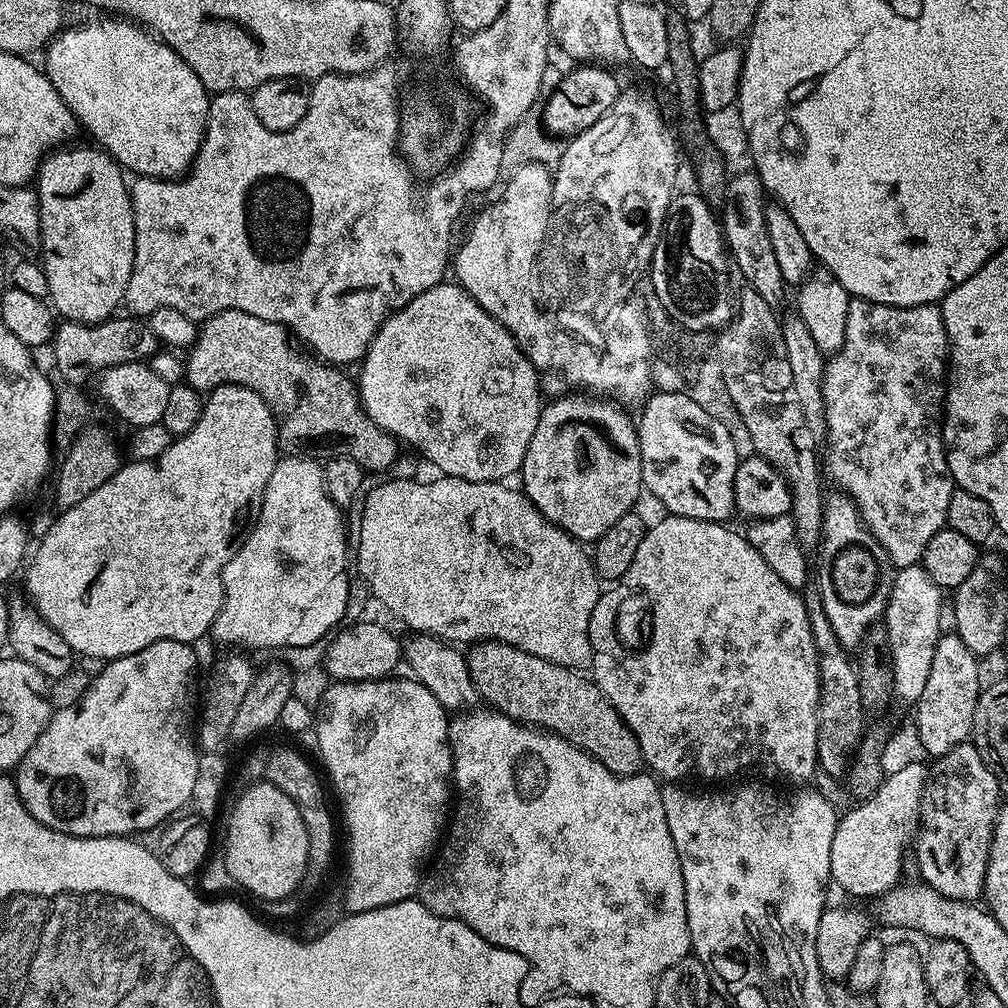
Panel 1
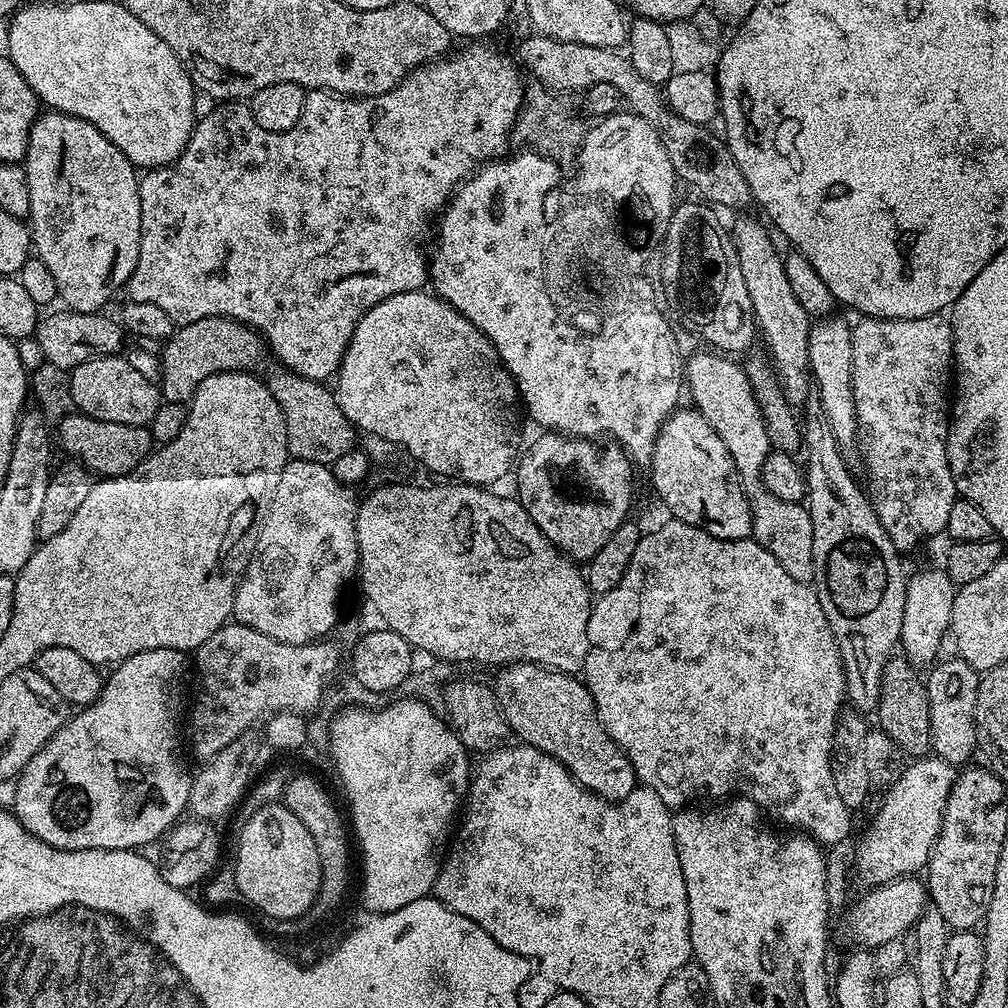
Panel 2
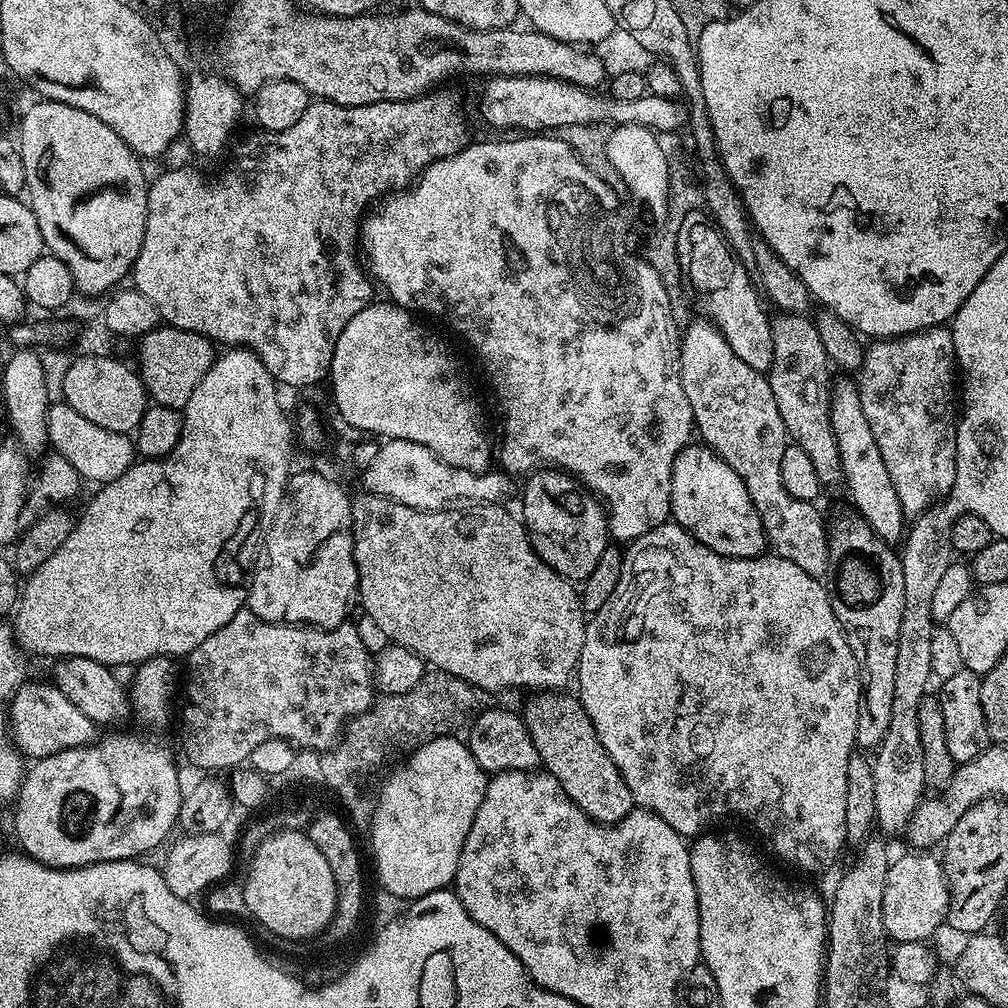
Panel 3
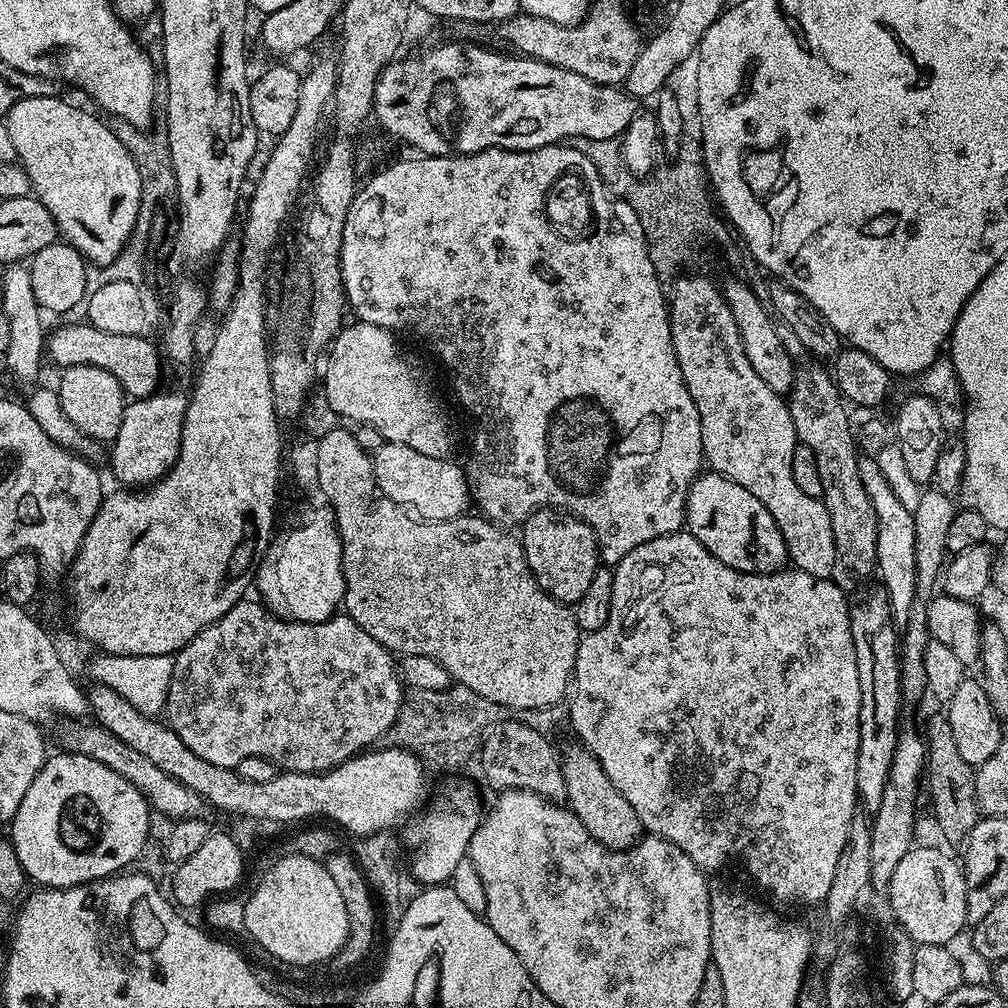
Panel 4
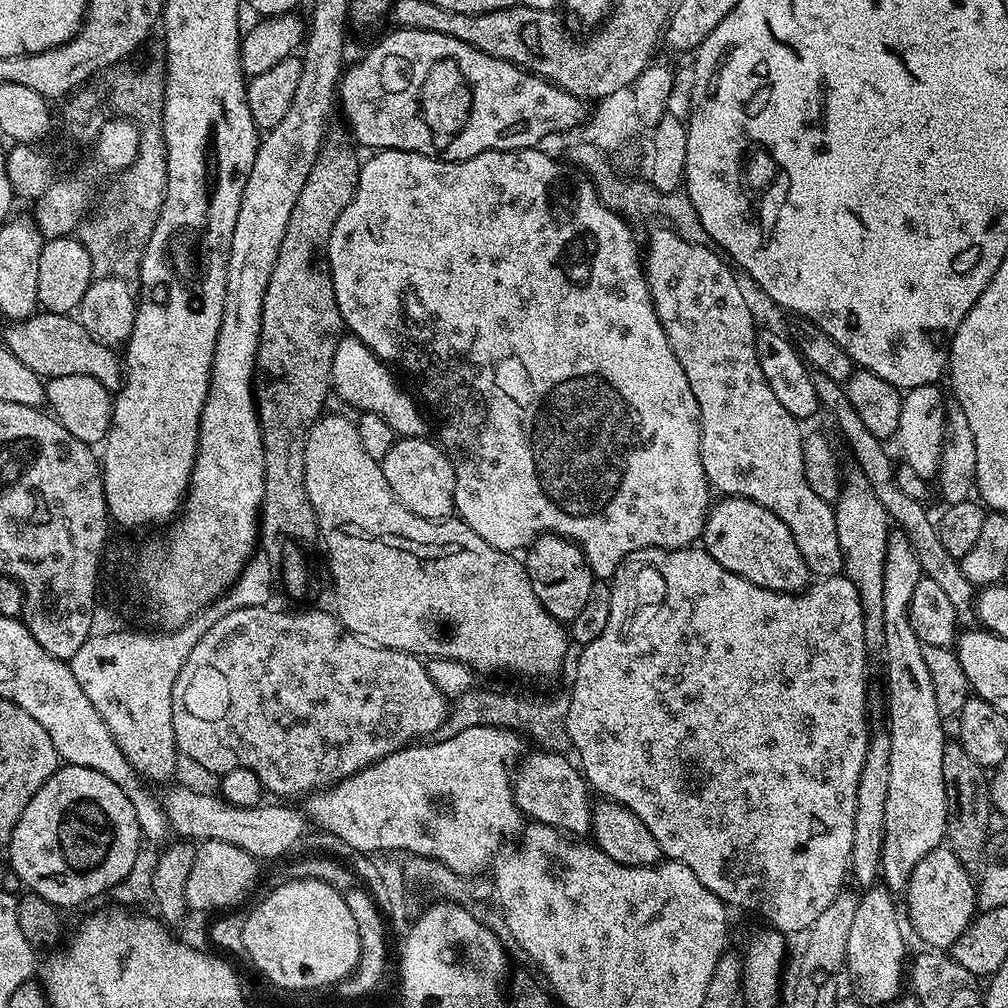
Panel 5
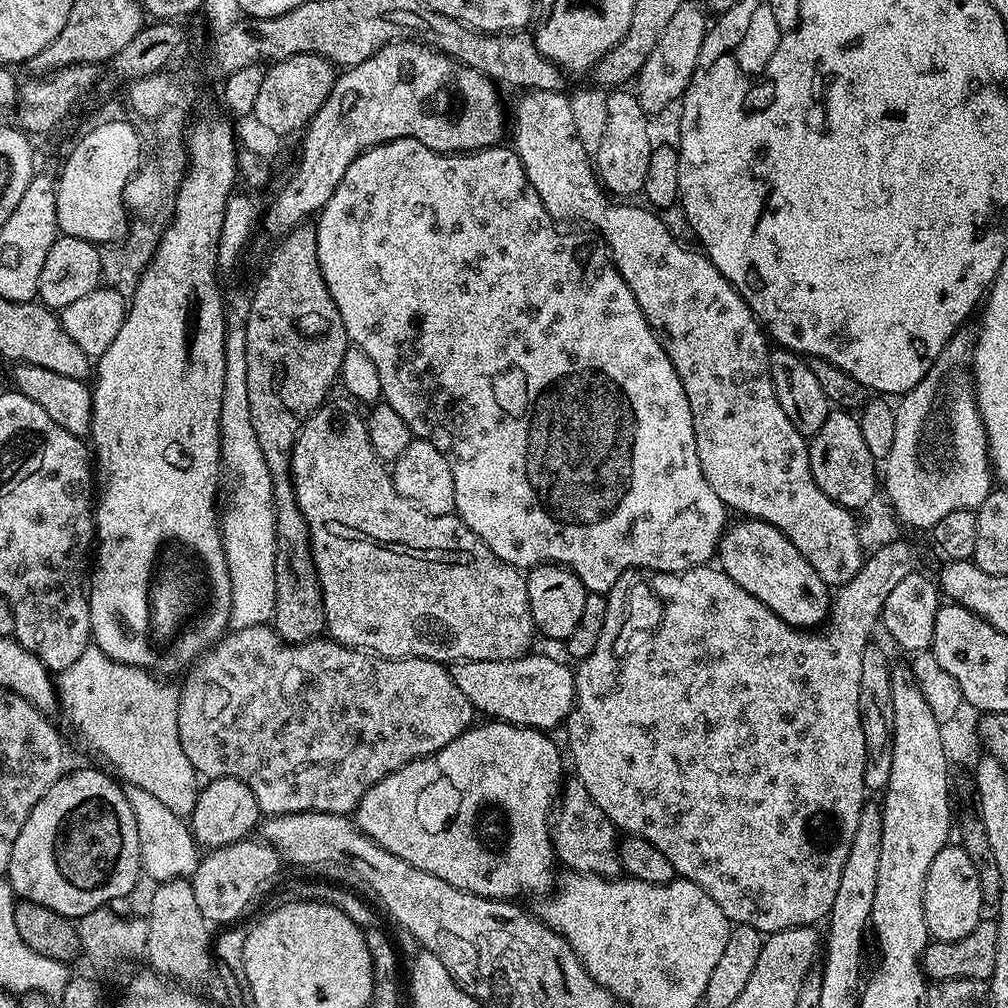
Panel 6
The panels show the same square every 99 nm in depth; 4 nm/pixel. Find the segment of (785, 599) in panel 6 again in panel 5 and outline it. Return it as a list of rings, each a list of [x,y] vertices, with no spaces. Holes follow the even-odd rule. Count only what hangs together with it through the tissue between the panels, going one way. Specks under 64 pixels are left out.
[[[724,496],[708,509],[708,517],[704,523],[702,547],[709,552],[726,570],[775,592],[803,592],[810,584],[810,573],[798,546],[794,546],[794,534],[766,506],[758,506],[758,502],[747,500],[741,496]]]

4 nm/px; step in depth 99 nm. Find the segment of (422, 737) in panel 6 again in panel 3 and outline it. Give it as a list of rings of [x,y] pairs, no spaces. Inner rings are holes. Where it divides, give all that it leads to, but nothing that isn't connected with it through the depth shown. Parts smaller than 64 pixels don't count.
[[[242,610],[222,626],[222,630],[214,630],[202,646],[189,652],[186,657],[188,663],[188,681],[184,684],[184,709],[180,712],[180,744],[184,747],[184,756],[196,768],[209,768],[209,773],[216,774],[219,768],[235,769],[243,765],[248,759],[250,750],[261,742],[270,738],[284,740],[297,749],[312,749],[318,753],[327,752],[336,744],[345,724],[352,716],[362,715],[374,701],[374,660],[368,657],[368,648],[360,637],[360,632],[351,622],[339,624],[336,628],[314,628],[311,626],[297,626],[295,624],[271,624],[258,614]]]

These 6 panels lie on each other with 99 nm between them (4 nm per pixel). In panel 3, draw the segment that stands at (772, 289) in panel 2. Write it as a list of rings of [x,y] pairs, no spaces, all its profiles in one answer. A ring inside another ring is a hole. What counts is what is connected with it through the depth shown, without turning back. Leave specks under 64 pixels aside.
[[[783,313],[777,317],[772,320],[774,360],[771,362],[771,370],[766,374],[768,385],[773,391],[774,402],[778,405],[778,412],[788,431],[789,441],[802,446],[810,462],[814,462],[818,482],[825,489],[836,487],[839,489],[843,485],[844,475],[842,474],[842,458],[838,458],[838,442],[834,442],[834,426],[830,426],[829,402],[832,377],[830,378],[831,371],[825,346],[821,342],[815,323],[809,317],[793,313]]]

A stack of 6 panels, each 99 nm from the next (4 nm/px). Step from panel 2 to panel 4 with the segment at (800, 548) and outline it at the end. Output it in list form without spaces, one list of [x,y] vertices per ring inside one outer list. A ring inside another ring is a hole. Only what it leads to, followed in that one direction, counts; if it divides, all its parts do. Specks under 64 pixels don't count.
[[[683,276],[675,281],[676,289],[670,292],[672,341],[686,390],[690,390],[690,398],[694,398],[694,406],[698,406],[707,467],[730,478],[730,482],[738,482],[738,486],[746,486],[746,490],[750,490],[750,494],[754,494],[754,498],[758,498],[758,502],[770,510],[774,522],[778,522],[789,561],[799,571],[819,580],[827,580],[833,575],[832,571],[835,573],[838,568],[834,530],[830,526],[830,514],[826,514],[823,499],[810,498],[810,494],[805,494],[798,487],[798,482],[794,482],[792,467],[798,441],[789,405],[785,397],[770,390],[770,386],[758,378],[754,366],[750,366],[750,358],[746,358],[742,346],[742,334],[738,334],[734,314],[718,284],[704,276]]]

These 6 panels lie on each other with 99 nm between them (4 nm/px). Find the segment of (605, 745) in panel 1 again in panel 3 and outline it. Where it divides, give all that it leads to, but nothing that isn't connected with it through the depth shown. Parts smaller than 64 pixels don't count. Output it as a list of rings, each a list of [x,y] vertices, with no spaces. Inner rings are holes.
[[[560,690],[537,691],[529,695],[532,697],[525,702],[522,709],[524,724],[528,727],[528,733],[534,742],[534,750],[538,750],[538,758],[543,771],[558,778],[562,790],[566,790],[568,797],[594,822],[606,825],[622,822],[622,818],[626,818],[634,810],[630,786],[626,786],[618,766],[614,766],[602,742],[598,742],[598,734],[594,734],[594,726],[584,707],[580,705],[579,699],[575,695],[563,696],[564,694]]]

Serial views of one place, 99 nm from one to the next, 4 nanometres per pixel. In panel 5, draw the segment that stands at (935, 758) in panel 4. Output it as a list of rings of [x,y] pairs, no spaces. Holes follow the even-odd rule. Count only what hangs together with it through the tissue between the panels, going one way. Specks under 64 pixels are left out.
[[[959,742],[945,743],[942,750],[942,782],[946,782],[946,840],[958,862],[964,864],[969,874],[981,871],[984,862],[984,843],[993,827],[994,809],[990,795],[990,780],[986,769],[966,754]]]

